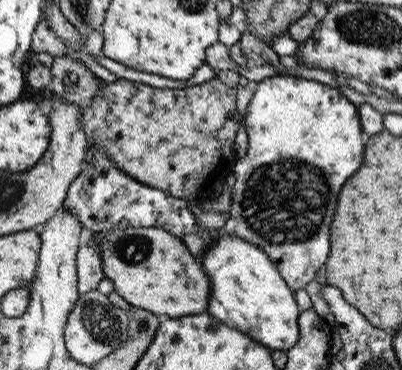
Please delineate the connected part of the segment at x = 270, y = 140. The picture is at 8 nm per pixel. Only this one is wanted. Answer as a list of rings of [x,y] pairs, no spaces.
[[[277,74],[258,82],[245,112],[244,126],[248,135],[247,153],[236,161],[232,203],[222,232],[239,236],[261,248],[291,290],[305,288],[316,278],[316,272],[329,256],[329,226],[337,208],[337,196],[349,176],[355,174],[363,162],[367,136],[361,128],[359,109],[330,85],[313,79]]]

